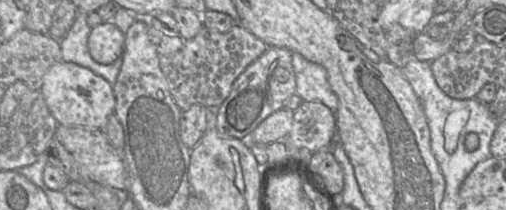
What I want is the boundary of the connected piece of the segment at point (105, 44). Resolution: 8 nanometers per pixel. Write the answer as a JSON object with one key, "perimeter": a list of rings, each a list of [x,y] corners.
{"perimeter":[[[109,22],[91,29],[88,50],[91,58],[101,65],[110,65],[120,58],[124,51],[125,34]]]}

